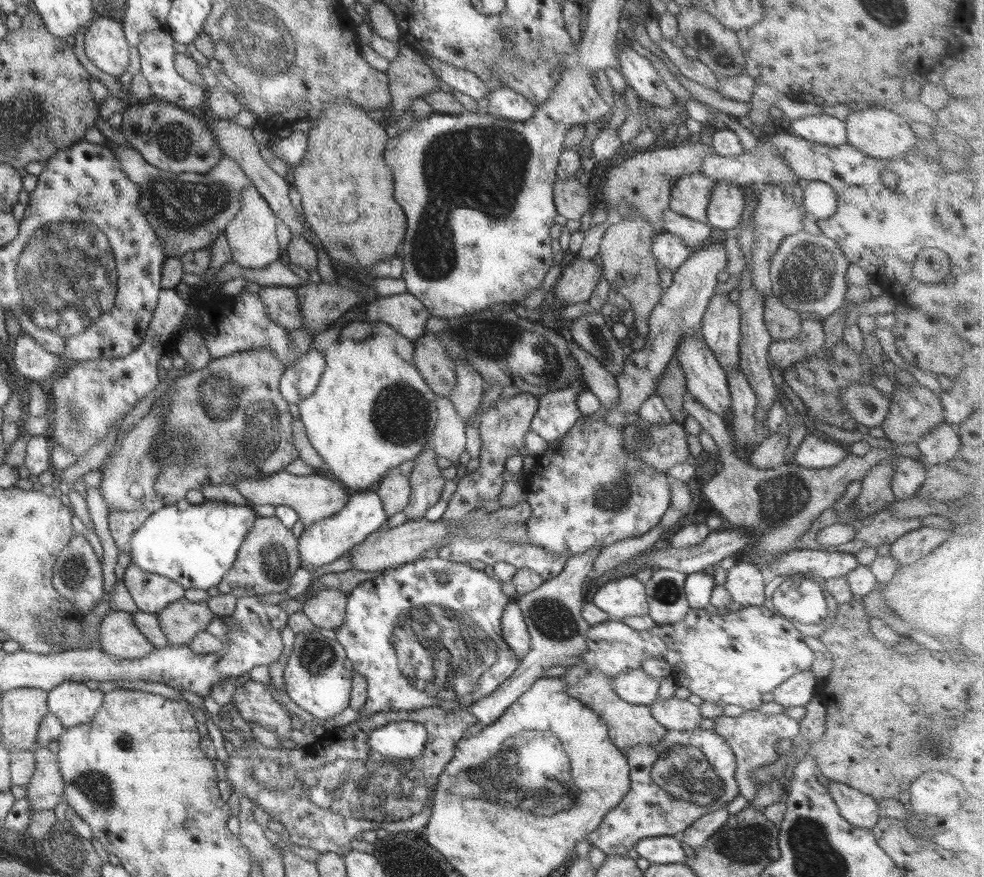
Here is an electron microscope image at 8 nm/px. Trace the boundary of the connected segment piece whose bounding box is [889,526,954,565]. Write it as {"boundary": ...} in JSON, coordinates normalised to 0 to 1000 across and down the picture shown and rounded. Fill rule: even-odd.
{"boundary":[[[937,600],[931,604],[919,608],[904,621],[904,629],[913,643],[927,643],[934,636],[945,632],[949,625],[959,620],[970,605],[954,603],[954,601]]]}

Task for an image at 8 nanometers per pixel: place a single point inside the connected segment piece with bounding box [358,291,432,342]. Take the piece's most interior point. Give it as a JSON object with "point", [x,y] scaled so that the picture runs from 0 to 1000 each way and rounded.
{"point":[411,356]}

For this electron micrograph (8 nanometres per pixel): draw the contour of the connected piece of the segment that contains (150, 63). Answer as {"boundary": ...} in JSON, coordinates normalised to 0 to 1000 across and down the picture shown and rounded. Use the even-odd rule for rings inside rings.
{"boundary":[[[158,33],[144,38],[143,47],[139,50],[143,75],[143,83],[151,94],[154,113],[168,114],[176,120],[190,125],[204,125],[209,122],[209,103],[185,89],[177,76],[178,46],[170,34]]]}

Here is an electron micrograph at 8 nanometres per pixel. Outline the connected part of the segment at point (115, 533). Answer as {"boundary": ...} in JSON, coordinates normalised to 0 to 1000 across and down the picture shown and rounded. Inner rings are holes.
{"boundary":[[[112,583],[111,603],[122,631],[133,632],[133,613],[153,586],[150,583]]]}

